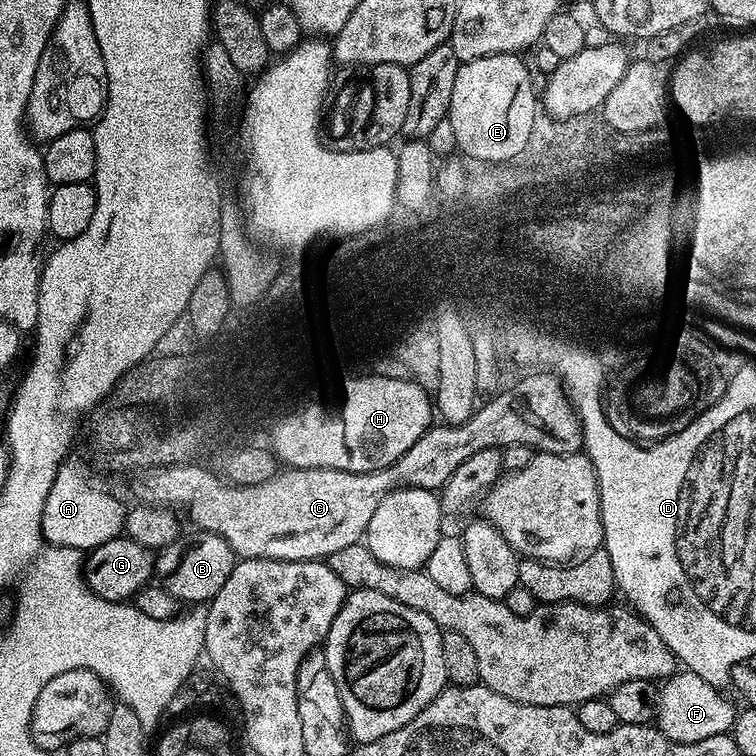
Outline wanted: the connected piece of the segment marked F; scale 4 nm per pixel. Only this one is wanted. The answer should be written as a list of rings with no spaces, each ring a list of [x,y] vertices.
[[[687,670],[677,671],[667,677],[659,689],[654,717],[655,727],[660,729],[667,740],[674,742],[702,742],[702,738],[714,738],[731,733],[738,708],[720,691],[717,685],[698,678],[698,674]]]

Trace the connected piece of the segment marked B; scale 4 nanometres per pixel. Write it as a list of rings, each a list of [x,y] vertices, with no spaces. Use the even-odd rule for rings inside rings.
[[[192,530],[192,533],[177,536],[174,542],[170,542],[165,548],[159,549],[154,556],[154,580],[159,587],[177,600],[188,606],[200,606],[214,598],[218,590],[222,590],[222,585],[226,583],[226,578],[234,570],[238,557],[235,550],[225,542],[221,536],[215,536],[213,532],[203,530]]]

